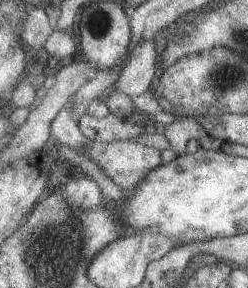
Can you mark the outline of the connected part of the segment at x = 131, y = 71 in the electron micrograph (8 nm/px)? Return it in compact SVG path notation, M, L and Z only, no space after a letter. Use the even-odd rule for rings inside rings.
M154 40L139 43L132 50L116 88L130 98L146 93L152 89L160 74L159 63L158 49Z

